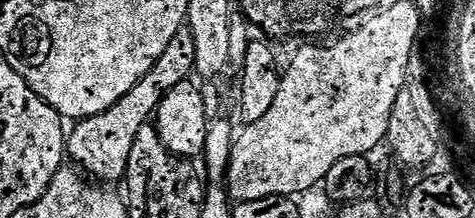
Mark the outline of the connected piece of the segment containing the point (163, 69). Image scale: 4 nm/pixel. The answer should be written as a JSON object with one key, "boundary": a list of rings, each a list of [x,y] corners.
{"boundary":[[[181,30],[170,42],[170,46],[166,46],[155,67],[148,72],[146,78],[138,82],[138,86],[134,86],[134,90],[130,90],[130,94],[126,94],[107,112],[79,121],[73,127],[76,128],[73,132],[71,129],[66,140],[67,155],[71,159],[73,156],[85,168],[83,171],[97,181],[112,182],[108,180],[122,179],[128,172],[128,163],[132,160],[132,151],[136,148],[136,139],[139,138],[144,123],[147,120],[149,123],[155,117],[157,108],[170,90],[185,83],[193,75],[195,56],[196,43],[192,39],[192,33]]]}

